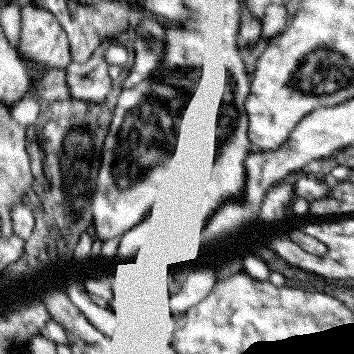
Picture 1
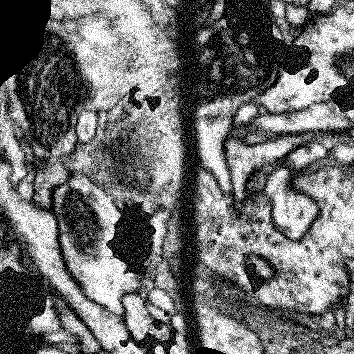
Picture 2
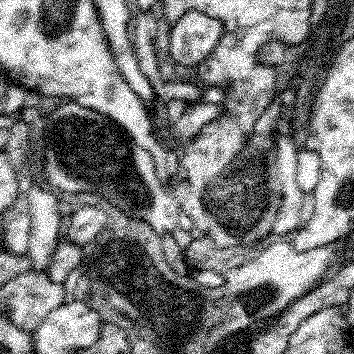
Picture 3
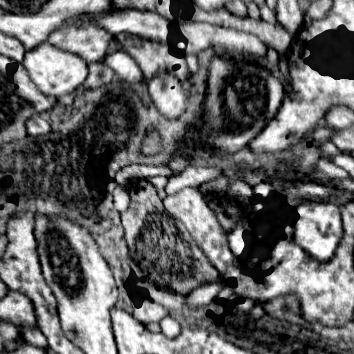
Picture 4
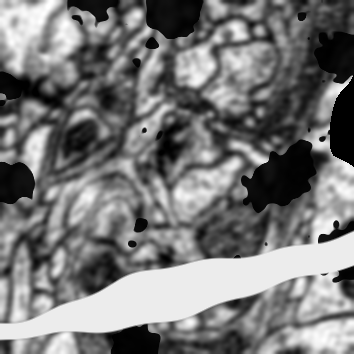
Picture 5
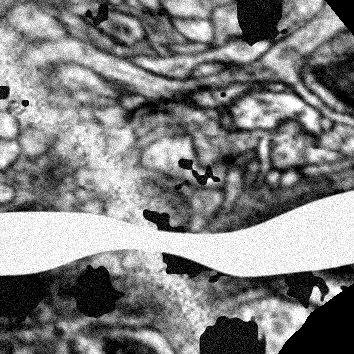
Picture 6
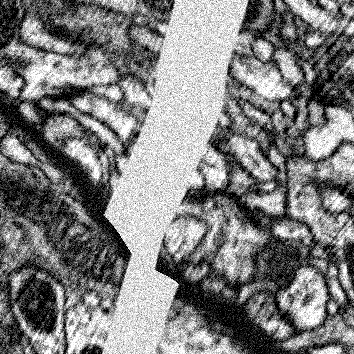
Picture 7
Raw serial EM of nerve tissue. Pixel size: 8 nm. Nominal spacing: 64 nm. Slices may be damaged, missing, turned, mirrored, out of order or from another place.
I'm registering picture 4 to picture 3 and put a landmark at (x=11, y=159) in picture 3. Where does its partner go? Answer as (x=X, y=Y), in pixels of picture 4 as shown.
(x=231, y=10)

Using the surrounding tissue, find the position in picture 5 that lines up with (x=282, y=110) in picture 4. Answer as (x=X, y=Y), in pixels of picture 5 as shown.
(x=92, y=105)

